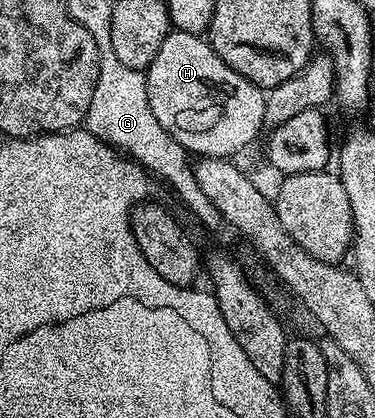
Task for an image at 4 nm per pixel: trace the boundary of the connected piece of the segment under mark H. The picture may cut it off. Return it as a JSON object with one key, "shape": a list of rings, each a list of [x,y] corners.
{"shape":[[[169,29],[166,40],[162,40],[162,48],[158,48],[158,56],[154,56],[148,66],[146,77],[150,108],[154,108],[158,124],[162,124],[162,128],[166,128],[166,132],[170,132],[170,136],[178,140],[189,155],[231,159],[239,150],[246,149],[259,136],[260,130],[265,129],[265,91],[246,80],[246,76],[234,72],[234,68],[230,68],[230,64],[226,64],[226,60],[214,52],[211,42],[199,34]]]}

